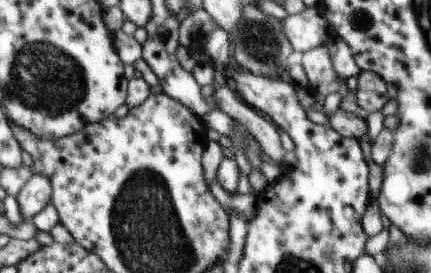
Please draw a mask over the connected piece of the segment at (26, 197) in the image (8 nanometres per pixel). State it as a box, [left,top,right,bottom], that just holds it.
[16,174,51,222]

